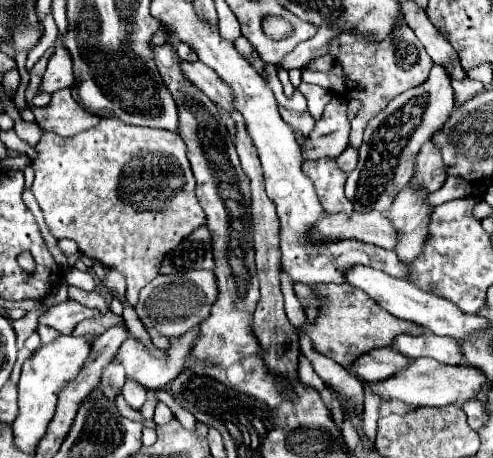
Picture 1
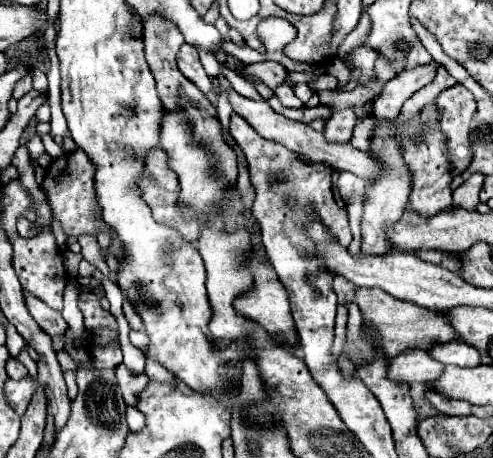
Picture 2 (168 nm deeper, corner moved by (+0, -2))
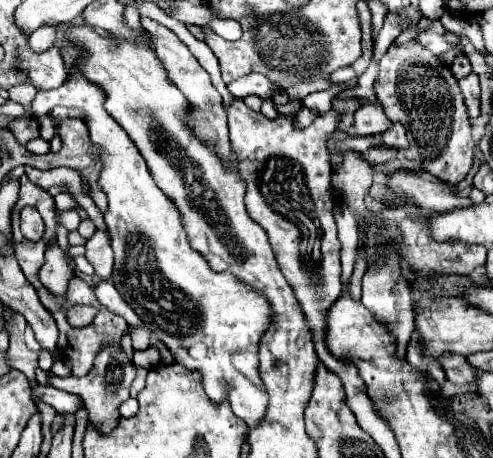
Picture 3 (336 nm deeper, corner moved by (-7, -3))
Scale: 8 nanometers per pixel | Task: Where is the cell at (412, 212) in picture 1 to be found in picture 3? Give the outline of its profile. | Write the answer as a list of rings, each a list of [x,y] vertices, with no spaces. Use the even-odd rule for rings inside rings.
[[[421,43],[391,45],[381,57],[381,71],[375,79],[375,95],[389,119],[403,123],[409,137],[407,159],[415,159],[427,173],[449,183],[451,187],[465,179],[475,157],[475,141],[471,137],[471,121],[463,95],[451,65],[427,51]]]

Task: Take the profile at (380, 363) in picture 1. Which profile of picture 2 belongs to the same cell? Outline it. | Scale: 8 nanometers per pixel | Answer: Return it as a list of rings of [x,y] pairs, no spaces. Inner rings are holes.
[[[404,350],[396,358],[388,360],[388,378],[394,382],[414,384],[414,382],[430,382],[440,376],[442,364],[432,360],[426,350]]]

